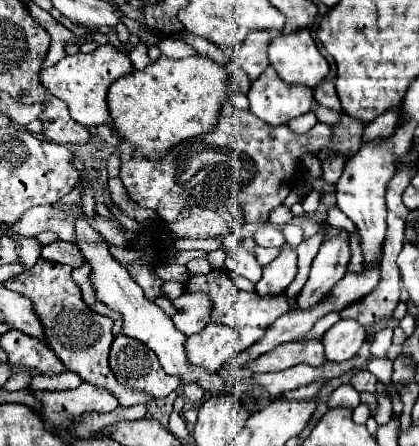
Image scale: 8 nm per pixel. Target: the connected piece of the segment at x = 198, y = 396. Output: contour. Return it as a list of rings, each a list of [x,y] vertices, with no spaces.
[[[188,383],[184,385],[184,395],[188,397],[190,403],[194,403],[194,407],[200,407],[204,401],[204,391],[196,385],[196,383]]]

